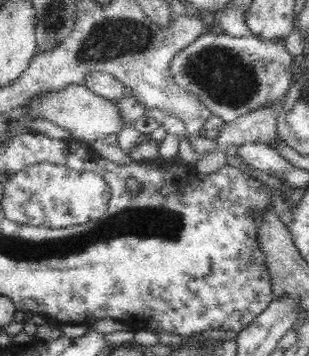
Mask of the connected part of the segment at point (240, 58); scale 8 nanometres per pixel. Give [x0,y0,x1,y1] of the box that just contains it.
[169,31,293,122]

